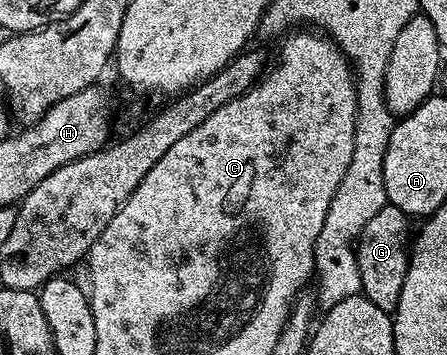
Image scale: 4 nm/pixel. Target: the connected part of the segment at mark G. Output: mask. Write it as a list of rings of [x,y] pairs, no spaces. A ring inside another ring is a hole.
[[[386,202],[383,209],[375,213],[360,231],[354,248],[362,294],[373,305],[390,313],[397,310],[399,293],[402,292],[406,270],[409,268],[409,223],[408,215],[395,204]]]

